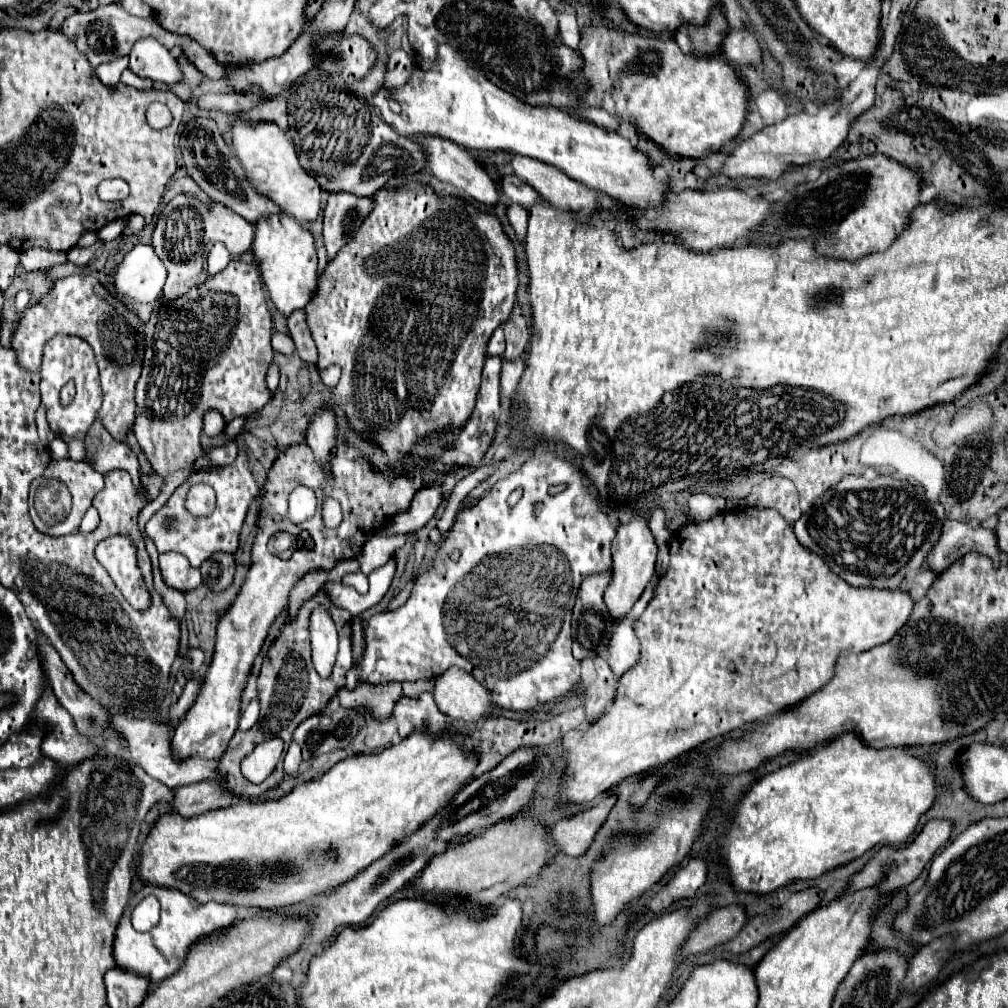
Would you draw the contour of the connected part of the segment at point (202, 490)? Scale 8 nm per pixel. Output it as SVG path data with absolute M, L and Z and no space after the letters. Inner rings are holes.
M195 484L187 496L187 510L193 516L211 514L215 508L215 492L207 484Z

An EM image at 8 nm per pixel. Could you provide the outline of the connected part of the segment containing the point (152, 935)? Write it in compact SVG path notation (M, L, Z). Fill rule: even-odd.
M145 884L131 898L129 906L123 912L119 928L115 932L115 942L113 942L115 964L117 964L117 968L121 968L125 972L145 976L151 982L161 982L163 978L171 976L173 972L177 972L181 968L181 964L183 964L183 960L187 956L187 950L189 950L189 946L193 942L197 942L203 936L209 936L211 932L215 932L219 928L227 928L227 926L231 926L235 922L237 922L237 908L233 908L233 906L217 904L217 902L201 904L195 898L191 898L189 894L183 894L179 890ZM149 894L153 894L161 904L161 920L149 932L137 932L131 926L131 910Z

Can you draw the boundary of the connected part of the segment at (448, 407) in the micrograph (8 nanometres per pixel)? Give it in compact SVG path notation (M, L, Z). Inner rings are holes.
M407 182L397 188L381 188L373 196L373 210L363 220L361 228L355 232L355 236L339 250L335 260L327 264L327 268L319 276L319 288L313 296L313 300L307 304L307 322L313 334L313 340L319 350L317 366L325 370L331 364L339 364L343 370L343 376L339 384L331 390L333 398L343 406L343 412L347 416L347 426L357 434L359 440L369 442L377 450L381 450L387 456L387 466L391 474L397 474L397 470L403 466L403 460L411 456L411 448L417 442L423 442L431 436L439 436L445 430L455 430L465 426L469 420L475 398L481 384L481 372L483 364L487 360L487 344L495 328L499 328L509 316L517 300L517 286L519 286L519 272L517 272L517 256L511 240L501 228L501 222L495 214L485 214L481 210L469 208L461 198L457 196L437 196L435 190L423 182Z

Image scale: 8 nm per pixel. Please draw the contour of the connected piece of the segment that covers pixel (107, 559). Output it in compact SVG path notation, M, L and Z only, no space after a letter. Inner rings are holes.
M123 536L107 538L95 548L95 554L97 554L97 560L111 574L113 582L117 584L117 588L121 590L125 600L133 608L147 608L149 594L145 590L141 572L137 568L133 542Z

